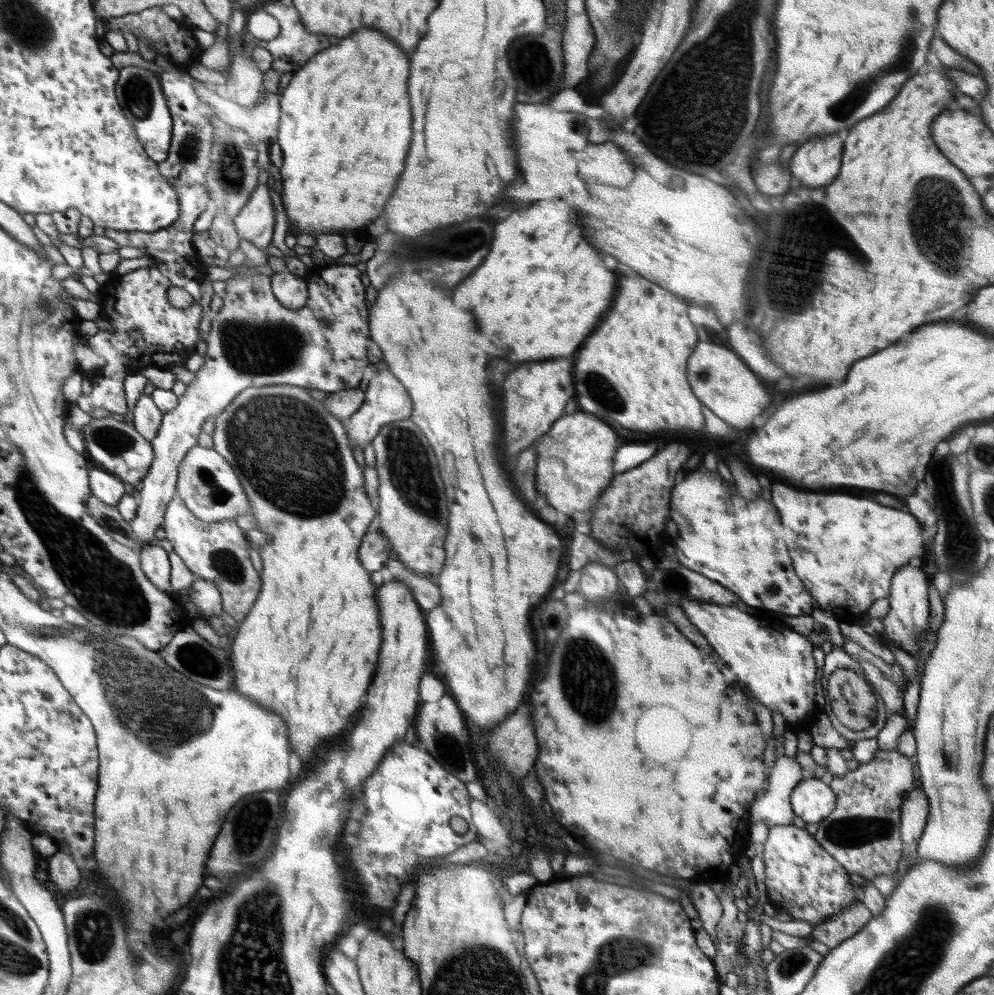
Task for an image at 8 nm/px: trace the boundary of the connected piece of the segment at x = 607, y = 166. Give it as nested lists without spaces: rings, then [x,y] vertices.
[[[613,142],[589,144],[572,154],[576,158],[578,177],[589,192],[592,192],[592,184],[625,188],[634,180],[634,167],[628,162],[625,150]]]

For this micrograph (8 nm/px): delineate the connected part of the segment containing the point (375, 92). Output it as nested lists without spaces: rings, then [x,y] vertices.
[[[358,30],[356,34],[340,40],[340,44],[330,46],[328,50],[322,50],[320,54],[316,54],[306,66],[302,66],[294,78],[288,83],[284,92],[280,97],[280,118],[277,128],[277,143],[284,158],[282,158],[282,168],[279,170],[282,178],[282,205],[286,211],[288,219],[287,235],[294,241],[296,237],[302,233],[309,234],[313,237],[318,235],[330,235],[338,233],[344,235],[344,231],[359,231],[365,229],[376,216],[380,216],[384,210],[390,194],[394,192],[396,180],[400,178],[400,174],[404,172],[404,160],[406,160],[406,152],[410,148],[410,140],[412,140],[412,114],[410,114],[410,102],[408,102],[408,76],[410,76],[410,62],[408,56],[396,48],[390,40],[386,40],[386,36],[382,36],[376,30]]]

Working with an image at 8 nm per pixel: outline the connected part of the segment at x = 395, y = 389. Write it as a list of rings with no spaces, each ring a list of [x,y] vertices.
[[[376,367],[376,370],[376,375],[371,378],[366,388],[362,406],[345,422],[345,435],[352,449],[356,445],[362,449],[369,446],[385,424],[410,418],[413,412],[412,401],[406,387],[387,367]]]

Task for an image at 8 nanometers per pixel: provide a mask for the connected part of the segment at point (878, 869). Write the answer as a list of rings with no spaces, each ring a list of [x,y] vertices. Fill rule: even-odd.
[[[878,749],[870,762],[859,763],[853,771],[844,776],[834,777],[829,787],[835,792],[836,806],[825,820],[818,824],[815,839],[829,852],[849,874],[856,873],[867,880],[874,880],[881,874],[895,874],[901,859],[903,842],[901,839],[901,806],[914,788],[914,764],[897,750]]]

